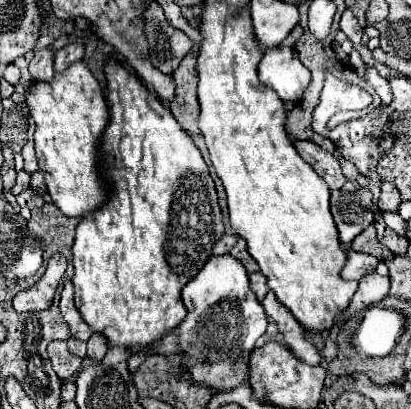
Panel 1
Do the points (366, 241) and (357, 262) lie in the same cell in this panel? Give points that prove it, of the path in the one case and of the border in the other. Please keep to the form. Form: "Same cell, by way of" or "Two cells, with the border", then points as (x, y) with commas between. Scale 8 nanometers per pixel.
Two cells, with the border (351, 248), (357, 252), (369, 253), (370, 255), (377, 257), (379, 260)

